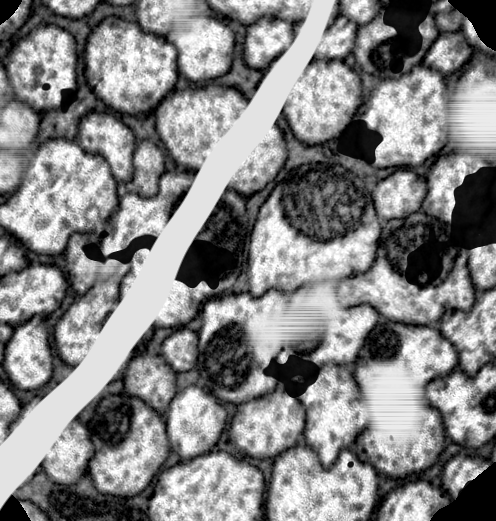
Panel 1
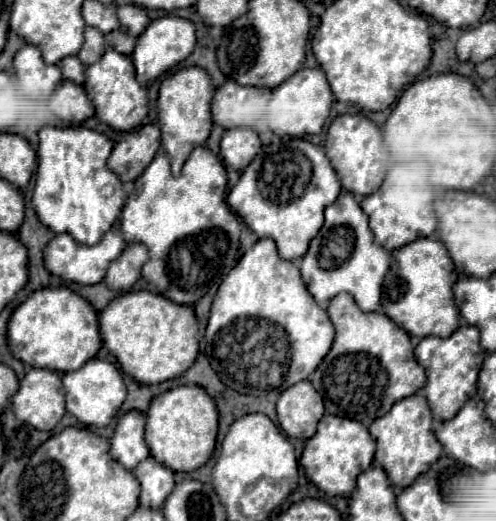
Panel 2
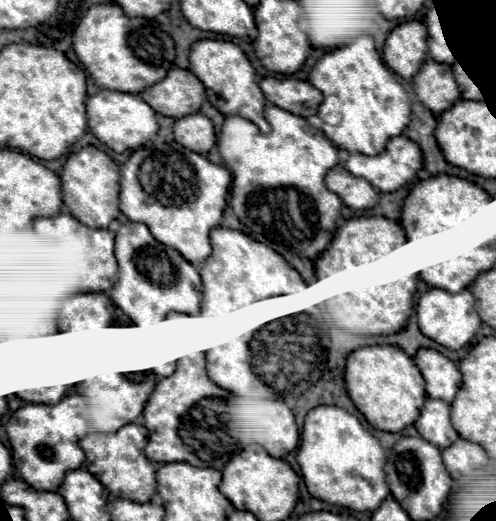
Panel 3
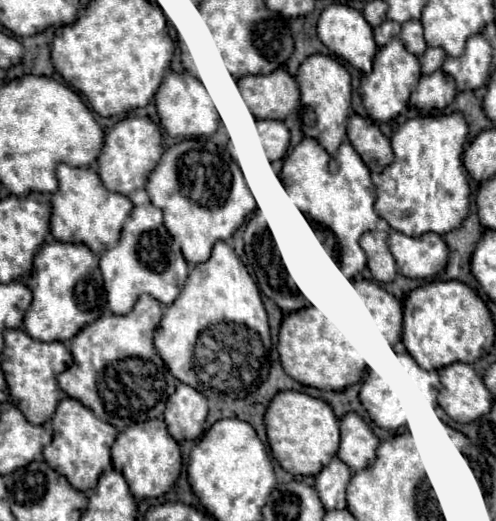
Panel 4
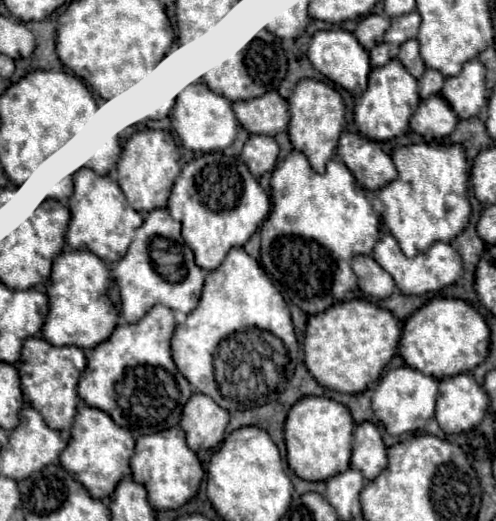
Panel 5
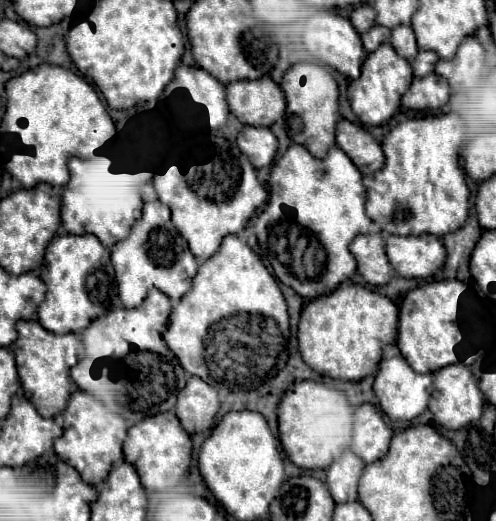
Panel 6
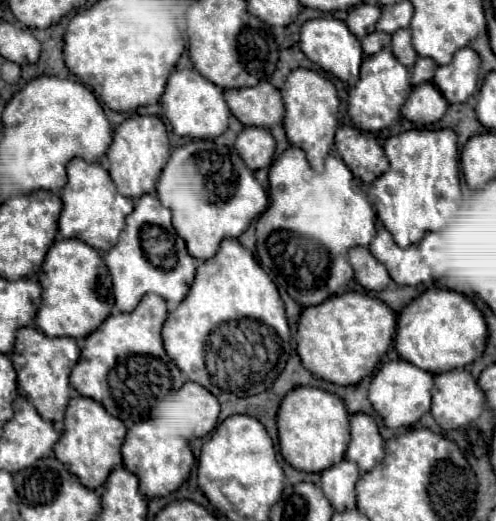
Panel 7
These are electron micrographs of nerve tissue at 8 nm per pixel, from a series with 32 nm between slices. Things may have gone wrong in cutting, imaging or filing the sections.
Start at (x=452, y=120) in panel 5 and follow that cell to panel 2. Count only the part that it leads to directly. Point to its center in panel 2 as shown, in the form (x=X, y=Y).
(x=68, y=103)

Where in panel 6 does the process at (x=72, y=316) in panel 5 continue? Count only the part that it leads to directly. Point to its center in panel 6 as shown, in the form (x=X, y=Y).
(x=81, y=283)

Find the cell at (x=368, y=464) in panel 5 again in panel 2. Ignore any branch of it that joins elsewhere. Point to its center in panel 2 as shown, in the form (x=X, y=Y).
(x=127, y=448)

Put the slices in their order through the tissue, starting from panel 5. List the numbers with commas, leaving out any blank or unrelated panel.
5, 7, 2, 3, 1, 4, 6

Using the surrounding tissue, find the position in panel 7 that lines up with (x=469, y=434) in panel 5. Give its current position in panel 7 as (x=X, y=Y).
(x=465, y=430)

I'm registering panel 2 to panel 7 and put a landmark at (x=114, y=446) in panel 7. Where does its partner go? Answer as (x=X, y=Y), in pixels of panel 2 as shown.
(x=381, y=446)

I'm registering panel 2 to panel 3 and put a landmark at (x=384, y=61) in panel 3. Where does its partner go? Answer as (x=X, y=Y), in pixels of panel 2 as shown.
(x=36, y=158)

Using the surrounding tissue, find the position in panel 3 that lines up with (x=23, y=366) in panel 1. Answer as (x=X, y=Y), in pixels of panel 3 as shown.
(x=209, y=0)

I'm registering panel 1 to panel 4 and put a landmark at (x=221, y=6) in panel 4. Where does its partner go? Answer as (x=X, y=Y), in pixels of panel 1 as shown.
(x=123, y=479)

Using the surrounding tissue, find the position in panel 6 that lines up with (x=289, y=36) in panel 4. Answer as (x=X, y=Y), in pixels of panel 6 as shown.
(x=274, y=45)

